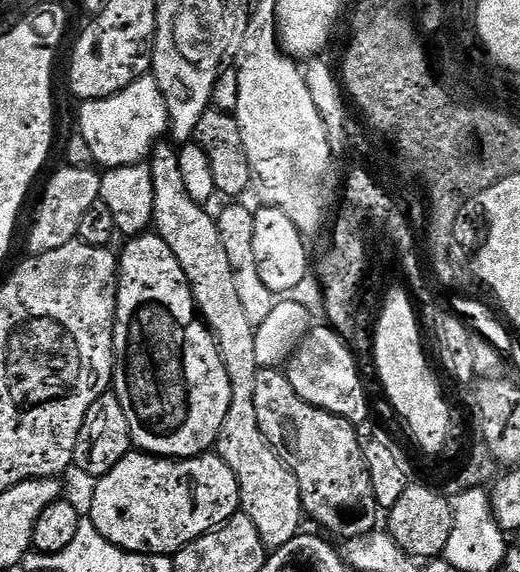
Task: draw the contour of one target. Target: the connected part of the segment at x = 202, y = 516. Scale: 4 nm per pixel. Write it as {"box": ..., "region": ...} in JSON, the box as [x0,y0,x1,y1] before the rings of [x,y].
{"box":[90,451,241,555],"region":[[[129,451],[95,485],[90,511],[94,528],[110,544],[130,553],[175,555],[190,542],[229,524],[241,512],[240,488],[236,476],[228,464],[212,451],[183,459],[154,457],[143,451]]]}

